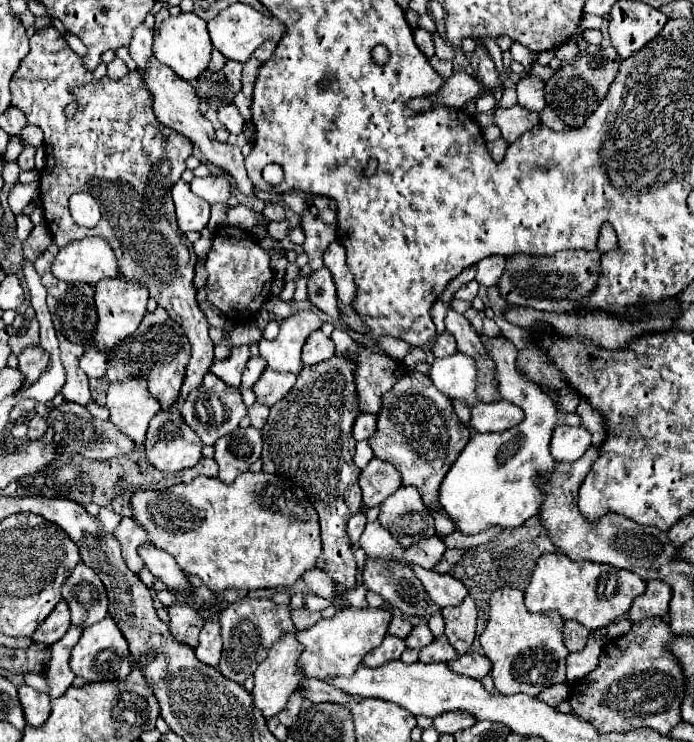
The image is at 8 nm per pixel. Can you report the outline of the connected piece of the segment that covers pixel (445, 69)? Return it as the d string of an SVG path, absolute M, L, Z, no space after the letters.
M433 56L429 62L441 74L441 78L449 78L453 74L453 62L451 60L439 60L437 56Z

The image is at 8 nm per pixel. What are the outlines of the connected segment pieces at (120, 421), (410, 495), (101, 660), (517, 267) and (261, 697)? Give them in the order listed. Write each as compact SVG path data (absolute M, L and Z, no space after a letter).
M135 376L123 382L109 382L109 390L107 390L107 408L111 412L111 422L129 438L135 440L137 446L143 446L145 442L145 434L149 428L149 420L161 410L159 402L151 396L151 392L147 390L147 380L143 376Z
M401 486L383 504L379 522L391 532L391 536L403 546L413 546L419 540L435 534L433 516L429 516L415 486Z
M107 616L103 622L97 622L95 626L89 626L83 630L81 640L73 648L71 654L71 670L85 678L85 682L101 682L101 680L123 680L131 672L129 662L129 646L121 634L121 630L115 626L115 622Z
M567 250L555 252L553 256L527 256L513 254L507 258L505 270L499 278L499 296L513 306L531 306L535 310L547 312L569 312L571 306L593 292L597 286L597 276L601 272L599 252Z
M283 634L283 638L279 638L279 642L275 646L271 646L271 650L267 652L267 658L255 670L253 698L255 698L255 706L263 712L265 718L279 714L285 708L289 696L301 684L301 680L303 680L303 672L299 670L299 654L301 652L303 652L303 646L299 646L295 634Z

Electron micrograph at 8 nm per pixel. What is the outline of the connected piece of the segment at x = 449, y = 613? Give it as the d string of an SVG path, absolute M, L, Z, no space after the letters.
M467 596L459 606L447 606L441 610L441 614L445 620L445 636L449 644L459 654L469 652L477 630L477 608L473 598Z

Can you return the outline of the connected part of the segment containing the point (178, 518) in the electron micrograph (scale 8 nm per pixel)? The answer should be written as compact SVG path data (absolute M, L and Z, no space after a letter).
M243 472L233 484L223 484L219 478L199 476L191 484L177 484L161 492L139 490L131 498L133 518L151 536L151 542L169 552L183 572L199 576L201 582L213 590L227 588L257 590L257 588L287 588L293 586L303 572L315 568L321 556L319 516L305 492L293 482L267 472Z

